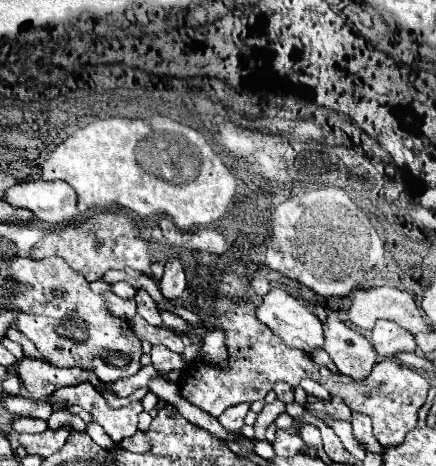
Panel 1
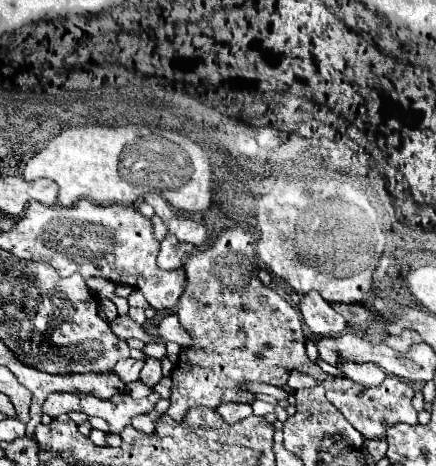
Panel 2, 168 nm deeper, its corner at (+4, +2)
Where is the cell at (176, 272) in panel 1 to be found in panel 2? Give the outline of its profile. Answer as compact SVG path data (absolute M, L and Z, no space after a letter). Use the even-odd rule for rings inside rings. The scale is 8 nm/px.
M168 234L162 244L160 244L160 254L158 254L158 266L162 270L176 270L182 266L186 254L186 244L176 240L176 236Z

